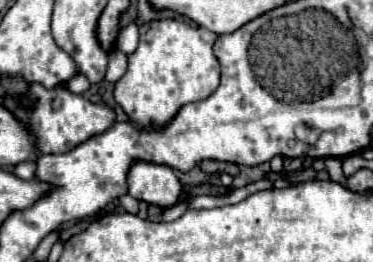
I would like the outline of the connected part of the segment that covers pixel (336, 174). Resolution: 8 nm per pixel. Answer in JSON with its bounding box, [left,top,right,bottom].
[325,157,345,185]

